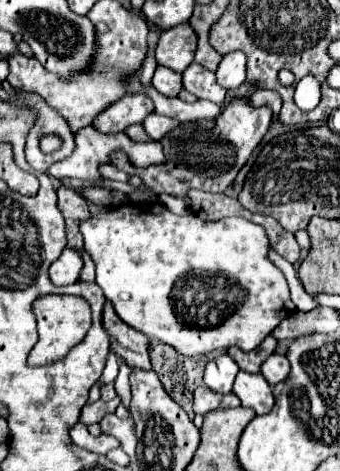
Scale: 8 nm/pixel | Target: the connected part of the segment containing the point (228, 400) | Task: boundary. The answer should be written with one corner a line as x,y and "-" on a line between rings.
201,385
195,389
195,403
193,403
193,411
199,413
199,415
205,415
213,409
221,409
221,407
237,407
239,405
239,399
229,393
229,395
223,395
223,393
215,393
211,391
209,387

